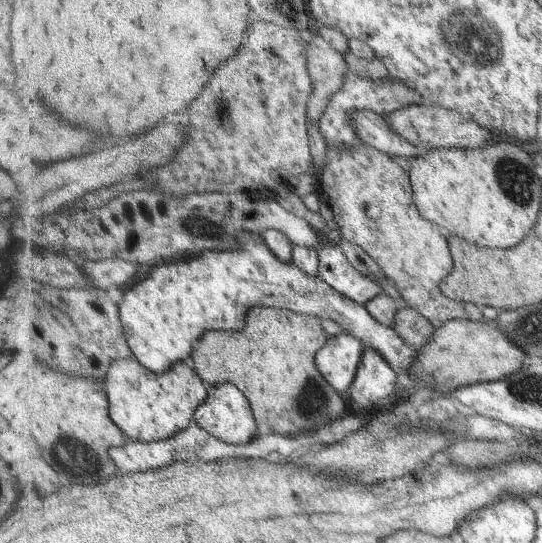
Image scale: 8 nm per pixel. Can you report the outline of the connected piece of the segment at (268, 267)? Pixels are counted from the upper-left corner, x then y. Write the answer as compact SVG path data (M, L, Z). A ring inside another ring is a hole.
M243 229L237 235L237 243L239 244L238 249L206 250L201 256L153 266L153 270L146 279L125 291L119 309L134 358L138 358L153 372L160 374L167 372L176 361L184 361L192 355L192 349L194 349L192 341L200 339L202 333L210 329L240 331L246 327L246 317L254 307L272 306L316 316L320 319L332 319L339 323L344 331L347 331L346 333L360 338L364 345L377 349L394 368L400 381L404 382L406 379L411 381L409 369L415 367L415 361L419 360L419 353L406 343L394 328L372 317L365 306L356 303L353 299L346 297L346 294L328 285L328 282L324 281L320 275L307 275L293 261L279 260L264 239L257 237L254 232Z

